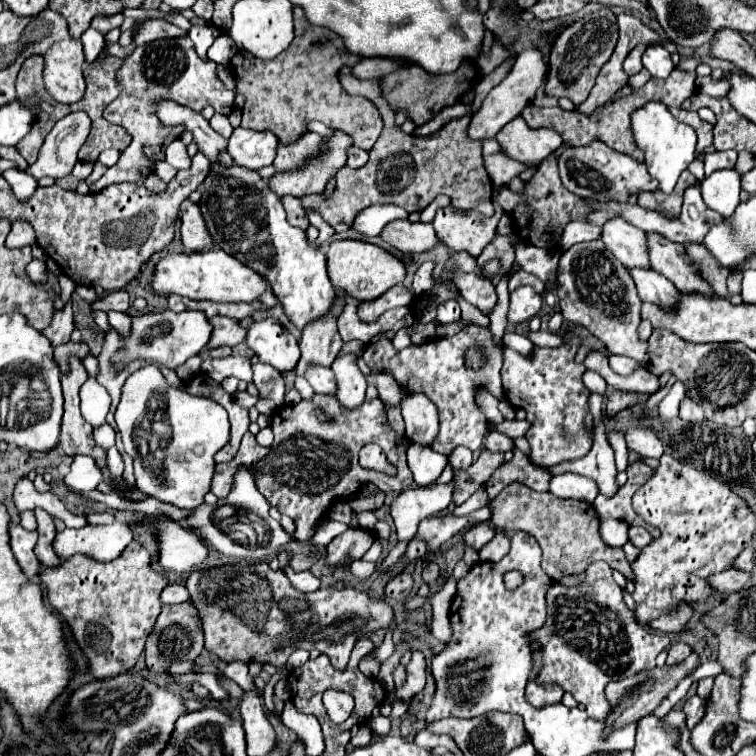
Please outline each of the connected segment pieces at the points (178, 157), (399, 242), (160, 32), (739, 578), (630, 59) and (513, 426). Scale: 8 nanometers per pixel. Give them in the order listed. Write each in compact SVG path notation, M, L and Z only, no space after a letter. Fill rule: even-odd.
M174 140L168 148L166 148L166 162L170 166L174 166L176 170L184 170L190 166L190 156L186 152L186 146L180 140Z
M394 220L382 230L380 236L400 252L426 252L442 244L430 222Z
M142 20L142 22L138 22L132 42L136 46L142 46L152 40L160 40L160 38L168 38L168 36L184 36L184 34L186 34L186 30L174 26L166 20Z
M728 568L724 572L718 572L714 576L710 576L710 584L714 588L718 588L720 592L736 592L742 590L750 580L752 580L752 572L742 572L738 568Z
M638 44L638 46L626 56L626 60L624 60L624 72L626 72L628 76L634 76L634 74L638 74L638 72L642 70L642 54L644 54L644 50L646 50L646 44Z
M504 420L500 424L489 424L488 431L496 430L510 436L512 439L516 439L524 436L529 428L530 423L527 420Z

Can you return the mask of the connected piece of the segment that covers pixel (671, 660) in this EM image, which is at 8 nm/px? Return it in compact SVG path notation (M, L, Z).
M676 642L676 644L672 644L670 648L668 648L668 660L666 660L666 664L678 664L678 662L682 662L688 654L690 654L690 646L688 644L684 644L684 642Z

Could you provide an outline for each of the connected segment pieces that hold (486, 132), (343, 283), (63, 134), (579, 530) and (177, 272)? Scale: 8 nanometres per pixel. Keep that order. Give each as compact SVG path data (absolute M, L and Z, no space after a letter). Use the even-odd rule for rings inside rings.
M536 48L524 50L522 54L518 54L514 68L510 70L510 74L496 86L490 90L490 94L484 98L482 106L472 114L470 124L468 124L468 136L472 140L484 140L484 138L494 138L498 134L498 130L502 126L506 126L510 120L514 120L534 98L536 90L542 84L542 78L546 74L546 66L542 62L542 54Z
M334 240L328 248L326 266L328 266L328 276L332 284L336 288L342 288L348 296L358 298L362 302L382 296L392 286L400 284L406 276L406 268L398 258L394 258L384 248L362 240Z
M72 112L60 118L52 132L46 136L44 146L38 154L38 160L26 168L30 176L36 180L44 176L64 178L72 172L74 164L78 162L76 152L84 144L90 132L90 118L84 112Z
M508 484L496 500L490 502L490 522L506 532L528 532L532 534L540 548L542 548L542 568L552 578L564 578L566 586L572 586L572 574L582 572L590 562L604 560L618 572L622 572L626 578L632 578L630 564L622 552L622 548L608 548L598 534L598 516L592 508L592 504L582 500L562 500L558 498L558 504L550 494L538 494L532 488L524 484Z
M222 248L192 254L170 254L156 266L152 278L154 294L180 294L192 300L212 300L212 302L246 302L254 304L268 290L264 276L258 276L252 268L228 256Z

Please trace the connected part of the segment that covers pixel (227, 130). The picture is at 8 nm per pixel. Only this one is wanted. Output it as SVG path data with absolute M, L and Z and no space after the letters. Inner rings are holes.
M214 114L214 116L212 116L212 120L210 120L210 126L212 126L218 134L222 134L224 138L228 138L228 136L232 134L232 126L230 126L228 118L226 118L226 116L222 116L222 114Z

